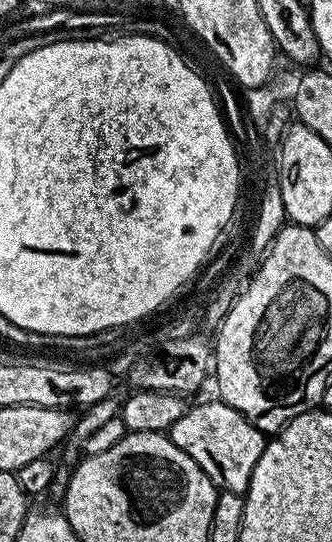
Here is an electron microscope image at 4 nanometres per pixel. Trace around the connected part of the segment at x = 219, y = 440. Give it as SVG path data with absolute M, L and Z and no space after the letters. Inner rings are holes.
M222 401L214 402L203 403L200 407L188 406L186 413L171 426L171 440L177 449L189 453L189 457L201 465L216 487L223 491L246 492L253 469L257 461L261 461L261 453L269 442L268 436L237 413L237 409Z

